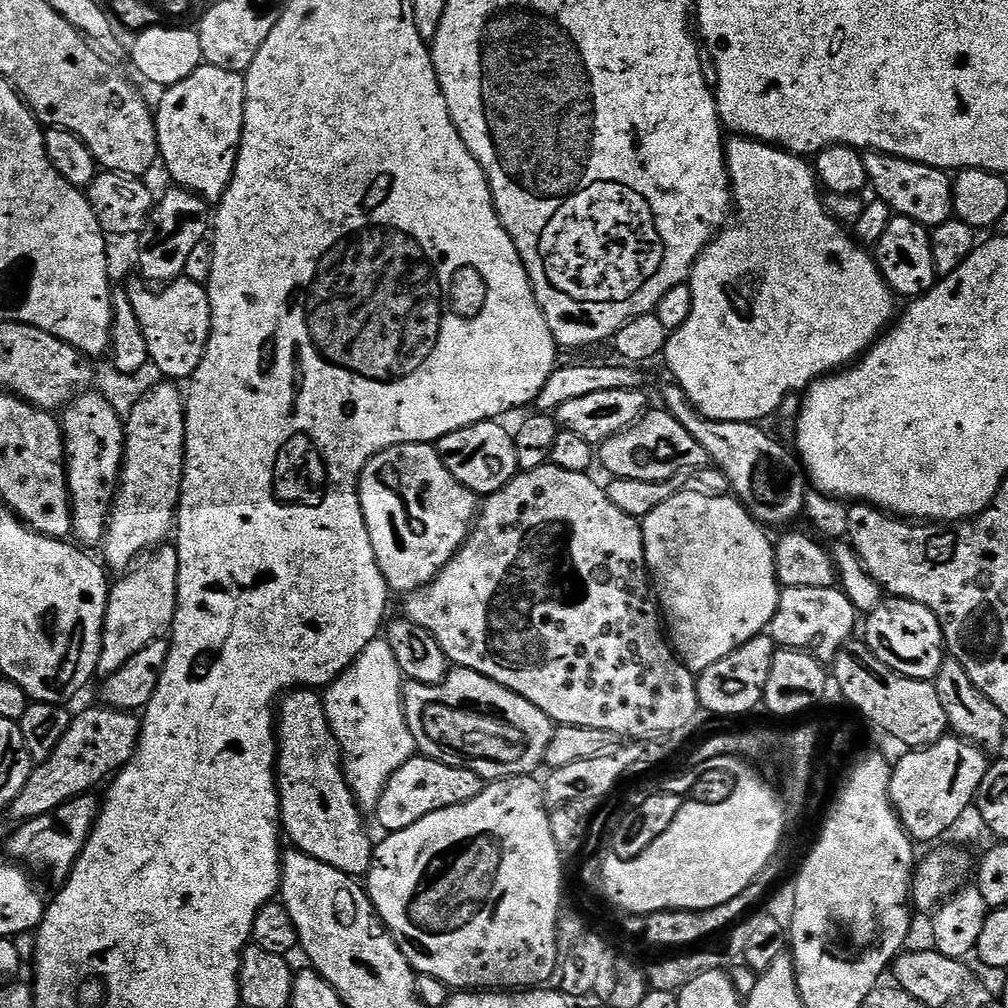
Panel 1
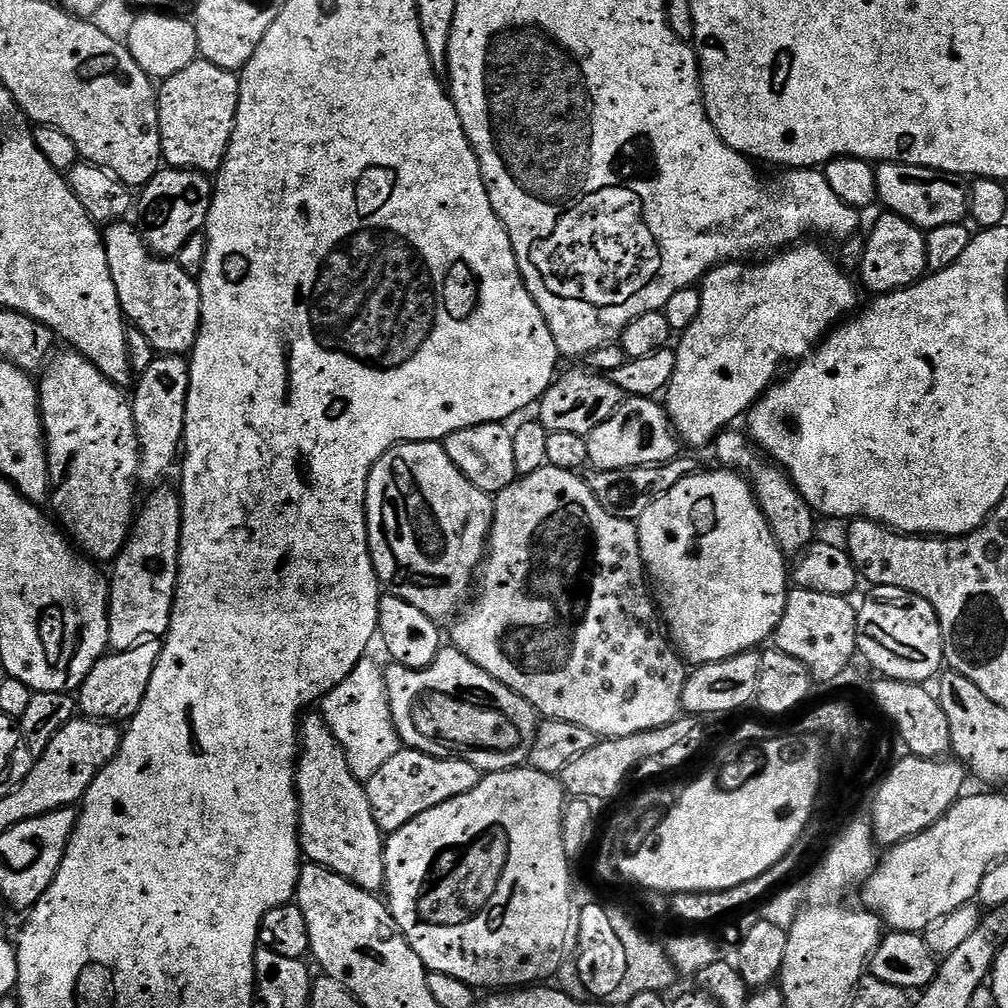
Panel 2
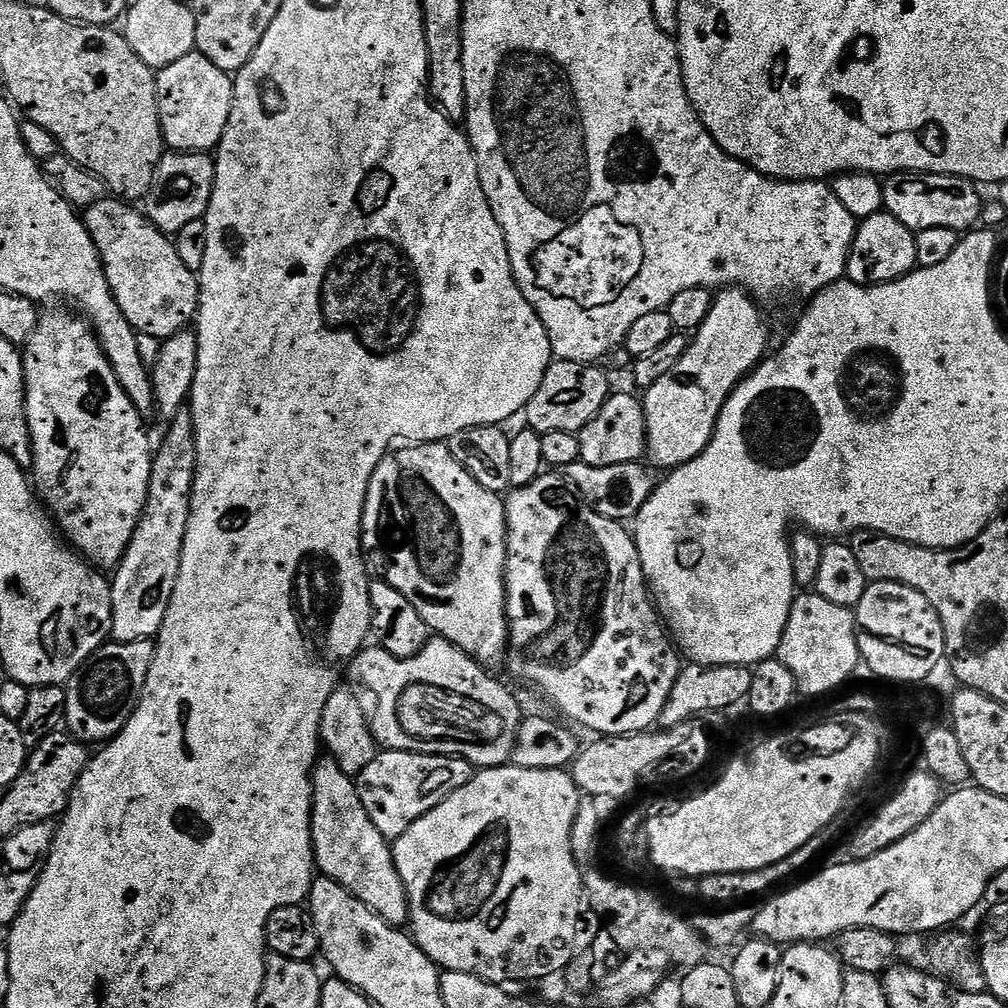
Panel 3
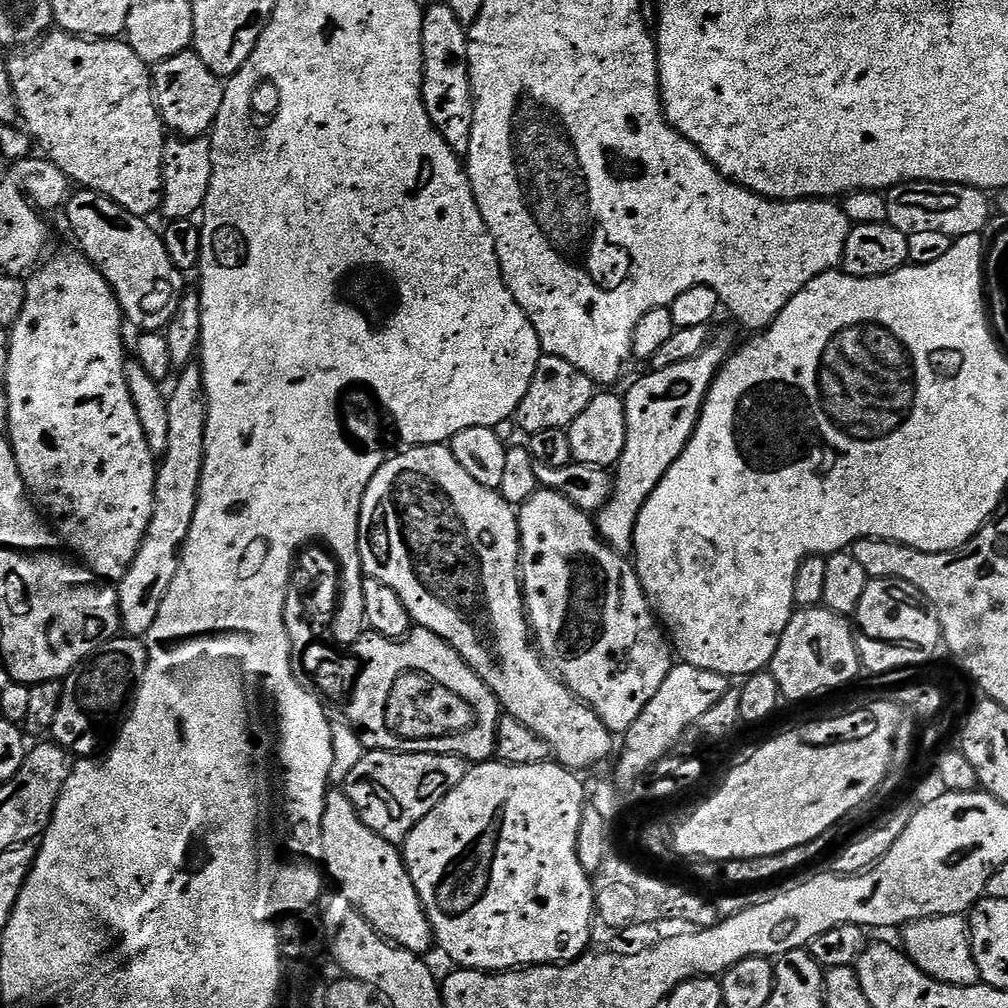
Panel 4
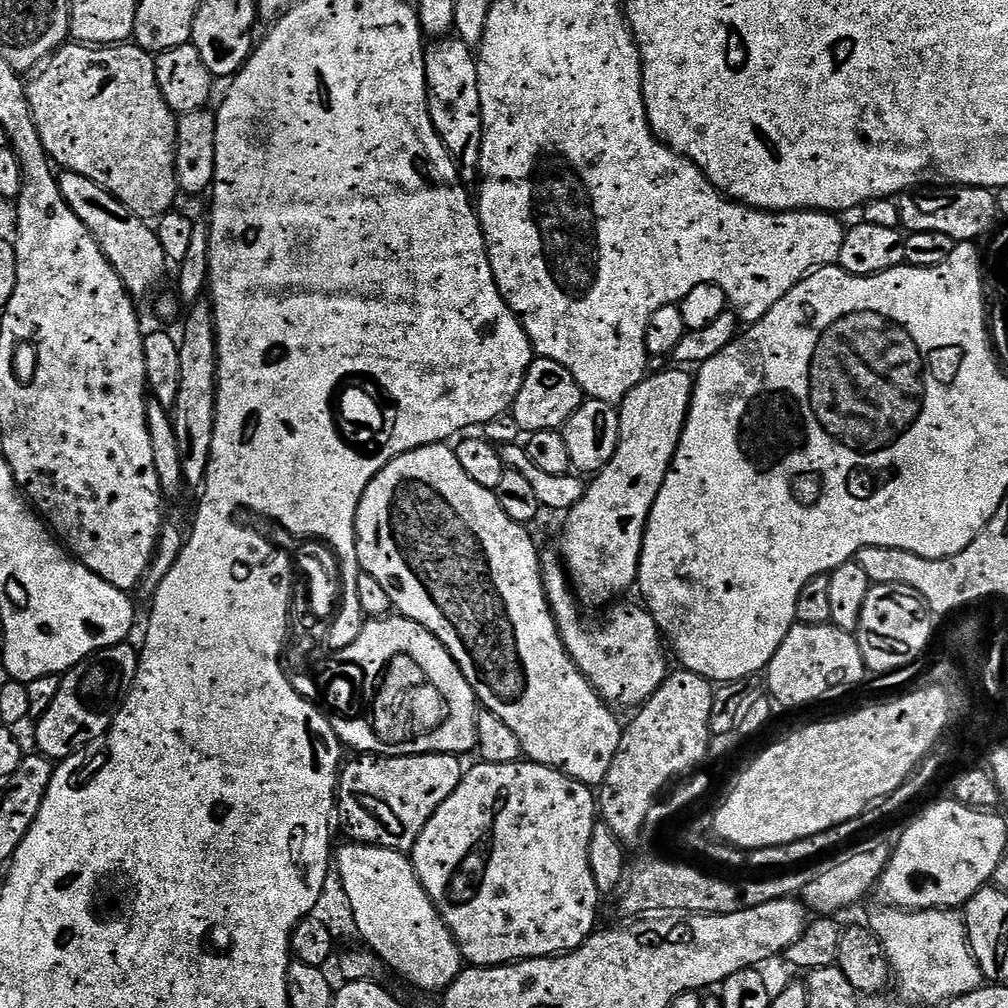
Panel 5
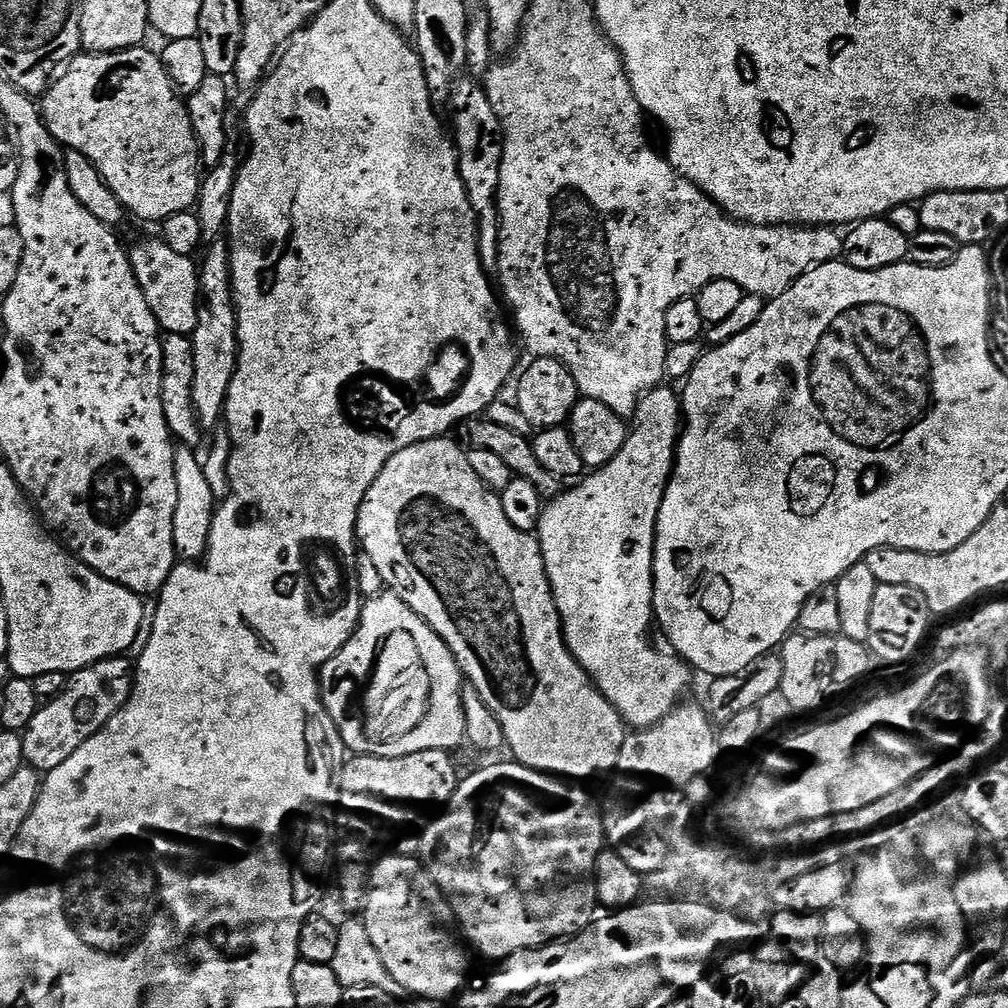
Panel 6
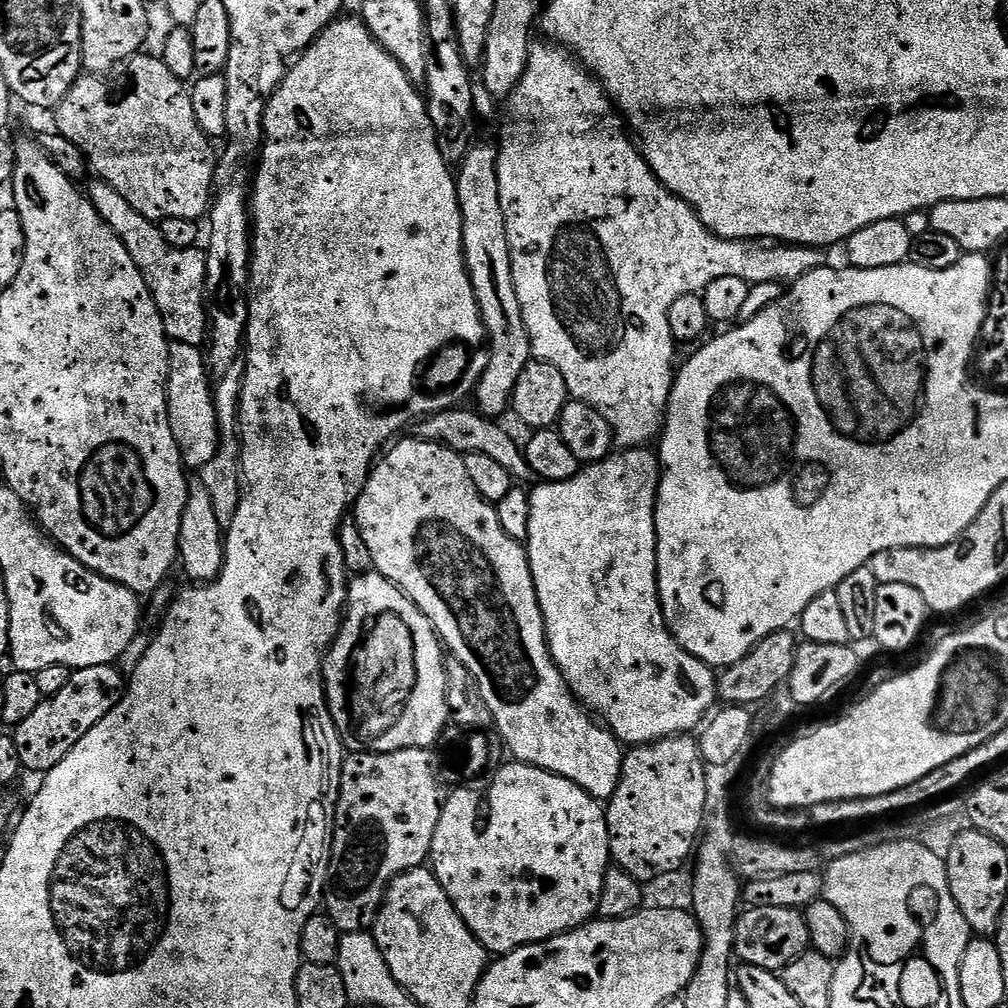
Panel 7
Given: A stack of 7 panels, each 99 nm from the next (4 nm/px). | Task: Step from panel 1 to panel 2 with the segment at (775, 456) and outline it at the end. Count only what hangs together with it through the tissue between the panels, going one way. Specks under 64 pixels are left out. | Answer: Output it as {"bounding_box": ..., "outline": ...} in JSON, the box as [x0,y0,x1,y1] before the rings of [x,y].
{"bounding_box":[714,430,817,558],"outline":[[[725,430],[716,437],[714,449],[716,456],[721,460],[723,467],[728,470],[735,470],[743,474],[748,483],[752,486],[752,493],[760,504],[762,514],[774,534],[774,542],[779,546],[785,557],[796,558],[801,552],[817,539],[816,520],[817,513],[813,512],[810,505],[804,501],[804,496],[794,486],[787,472],[779,464],[771,459],[765,458],[760,449],[752,443],[751,439],[743,431]]]}

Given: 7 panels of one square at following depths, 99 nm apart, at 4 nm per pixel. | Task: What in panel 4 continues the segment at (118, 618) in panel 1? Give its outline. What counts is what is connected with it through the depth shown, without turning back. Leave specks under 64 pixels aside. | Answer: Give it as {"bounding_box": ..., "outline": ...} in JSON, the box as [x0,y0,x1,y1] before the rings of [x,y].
{"bounding_box":[118,362,208,638],"outline":[[[193,362],[179,369],[180,377],[176,380],[172,392],[168,396],[170,410],[170,442],[166,442],[166,450],[156,469],[154,482],[154,510],[150,518],[150,526],[144,535],[142,546],[126,574],[118,582],[120,597],[120,622],[123,631],[132,638],[147,637],[150,626],[154,626],[154,618],[158,618],[158,610],[162,606],[162,598],[166,598],[166,590],[170,590],[170,582],[174,582],[174,574],[178,574],[180,553],[185,538],[190,534],[190,522],[194,522],[194,510],[198,506],[200,479],[204,465],[204,447],[206,446],[206,418],[208,417],[208,401],[204,398],[204,374],[199,363]]]}

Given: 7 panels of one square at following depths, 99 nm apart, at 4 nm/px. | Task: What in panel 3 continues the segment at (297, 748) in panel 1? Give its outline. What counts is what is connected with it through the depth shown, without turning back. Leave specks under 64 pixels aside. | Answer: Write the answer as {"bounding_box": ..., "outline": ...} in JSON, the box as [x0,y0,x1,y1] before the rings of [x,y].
{"bounding_box":[312,758,409,926],"outline":[[[331,758],[317,759],[316,769],[312,771],[312,849],[316,855],[317,869],[327,879],[341,884],[349,894],[361,900],[370,910],[374,910],[374,914],[378,914],[386,923],[393,926],[404,926],[409,923],[408,895],[404,892],[404,883],[398,874],[398,870],[394,866],[394,858],[392,857],[389,841],[385,840],[384,836],[378,830],[378,826],[374,826],[374,822],[370,822],[370,814],[366,814],[366,806],[362,806],[362,798],[356,789],[356,780],[351,776],[347,776],[338,766],[338,762]]]}

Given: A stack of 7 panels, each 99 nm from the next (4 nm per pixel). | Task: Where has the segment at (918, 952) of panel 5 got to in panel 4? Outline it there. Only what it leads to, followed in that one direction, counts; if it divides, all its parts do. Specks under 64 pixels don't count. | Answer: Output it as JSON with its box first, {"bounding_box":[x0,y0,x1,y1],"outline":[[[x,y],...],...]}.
{"bounding_box":[903,915,981,986],"outline":[[[963,915],[935,916],[929,920],[915,920],[903,929],[903,951],[927,976],[932,976],[943,984],[970,986],[981,983],[980,971],[974,962],[972,938],[967,919]]]}

